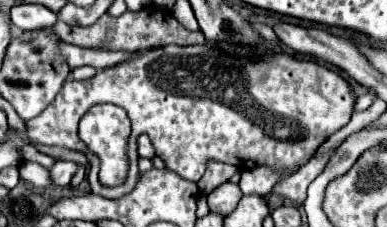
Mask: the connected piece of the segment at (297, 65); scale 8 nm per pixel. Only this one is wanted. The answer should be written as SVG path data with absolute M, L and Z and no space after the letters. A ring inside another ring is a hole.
M163 46L153 48L139 58L133 58L129 62L123 62L119 66L99 70L95 78L85 82L67 80L53 100L49 108L27 122L27 132L33 138L33 142L47 144L47 146L61 146L77 152L85 152L89 162L89 186L93 194L99 194L103 198L121 198L129 194L136 186L139 179L139 167L137 152L137 138L141 134L147 134L155 146L157 156L165 158L165 164L169 170L177 172L181 178L197 182L207 164L211 160L225 162L241 168L241 162L245 168L255 166L275 166L286 170L297 170L305 165L321 144L321 138L327 138L329 134L343 128L353 112L355 98L351 96L349 84L333 70L319 66L315 62L307 60L293 60L287 54L275 54L265 56L261 62L249 64L247 60L235 60L227 58L223 52L219 52L213 46ZM101 102L111 102L115 106L121 106L127 110L127 116L131 118L131 138L129 138L129 170L125 183L121 188L103 188L97 180L97 172L100 171L100 160L77 136L77 124L81 116L87 112L87 106L95 106Z

